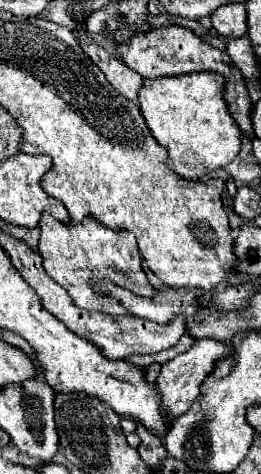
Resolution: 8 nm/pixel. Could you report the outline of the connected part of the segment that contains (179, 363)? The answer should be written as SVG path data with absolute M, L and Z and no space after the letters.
M207 337L207 339L197 339L189 351L185 351L185 353L177 355L175 359L163 363L161 373L157 377L157 389L161 393L161 407L169 413L171 419L189 411L193 401L199 397L201 383L205 381L209 371L213 371L213 363L217 363L221 357L233 357L233 347L223 343L223 341Z

